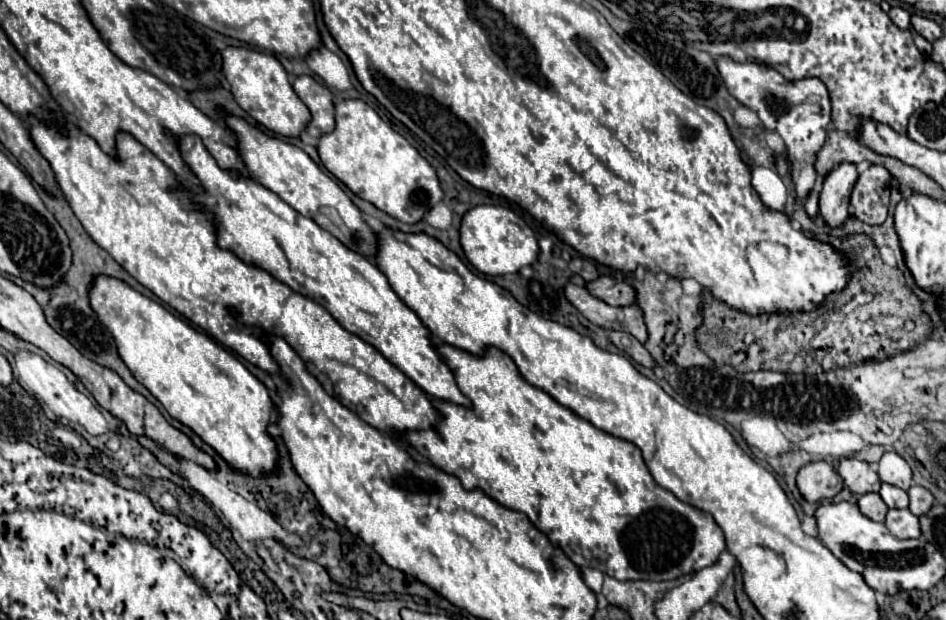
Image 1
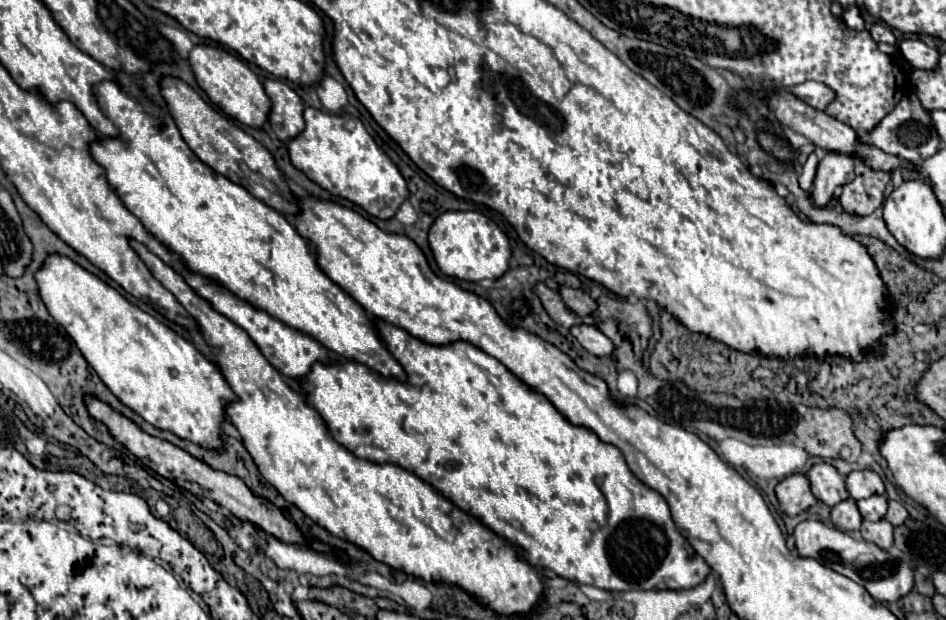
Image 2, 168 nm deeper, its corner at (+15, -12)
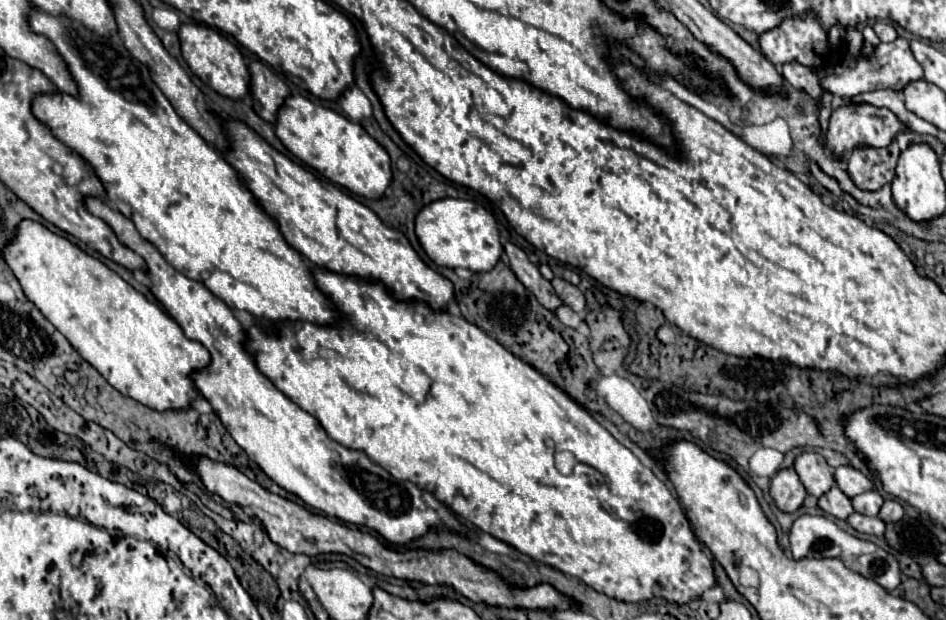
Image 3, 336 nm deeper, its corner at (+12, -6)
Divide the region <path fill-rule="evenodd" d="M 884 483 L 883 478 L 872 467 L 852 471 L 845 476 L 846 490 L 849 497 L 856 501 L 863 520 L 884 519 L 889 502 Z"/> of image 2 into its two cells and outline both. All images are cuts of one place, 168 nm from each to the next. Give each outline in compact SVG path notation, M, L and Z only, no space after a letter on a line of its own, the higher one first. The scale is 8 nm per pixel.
M872 467L852 471L845 476L846 490L855 501L872 495L885 495L884 483L883 478Z
M872 495L857 500L856 504L863 520L878 521L884 519L884 515L888 511L888 502L889 499L886 495Z

